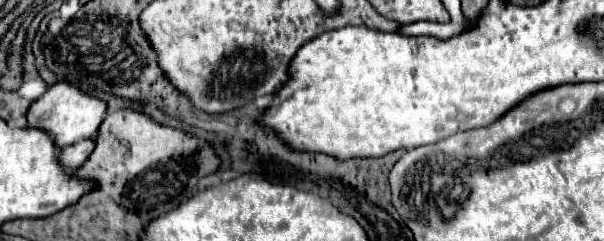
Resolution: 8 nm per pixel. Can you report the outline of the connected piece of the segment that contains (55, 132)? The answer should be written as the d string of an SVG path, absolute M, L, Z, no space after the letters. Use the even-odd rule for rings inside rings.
M57 81L31 105L27 113L27 125L45 129L49 135L53 135L59 147L67 147L81 139L93 137L103 121L105 109L107 109L107 103L103 99L95 99L83 93L77 85L69 85L67 81Z

